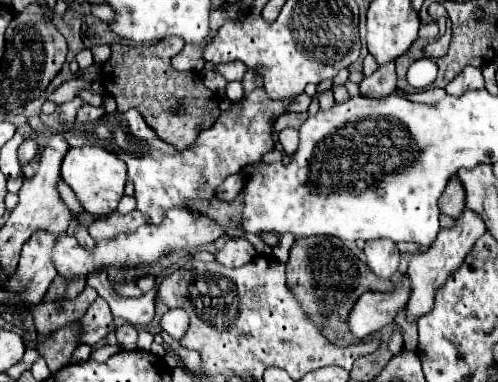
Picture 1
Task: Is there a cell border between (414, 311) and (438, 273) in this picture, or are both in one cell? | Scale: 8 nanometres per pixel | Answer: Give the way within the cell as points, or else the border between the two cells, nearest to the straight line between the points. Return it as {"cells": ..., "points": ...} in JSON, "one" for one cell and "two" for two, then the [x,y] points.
{"cells":"one","points":[[436,272]]}

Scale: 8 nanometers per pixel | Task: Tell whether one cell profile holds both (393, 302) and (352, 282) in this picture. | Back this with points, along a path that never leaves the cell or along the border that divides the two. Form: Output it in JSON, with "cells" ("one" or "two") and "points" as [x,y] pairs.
{"cells":"two","points":[[358,341],[357,337],[352,335],[347,324],[350,309],[352,309],[362,293],[368,291],[389,293],[394,289],[395,284]]}

